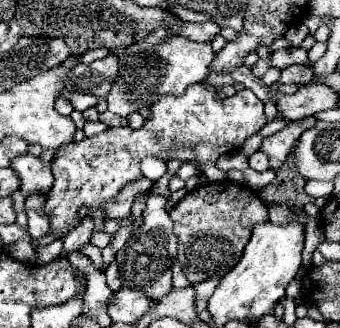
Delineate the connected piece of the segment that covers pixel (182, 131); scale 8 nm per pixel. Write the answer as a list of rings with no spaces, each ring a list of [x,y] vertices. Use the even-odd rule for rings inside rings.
[[[202,84],[188,86],[180,96],[164,94],[164,98],[150,106],[150,112],[150,118],[146,118],[140,130],[130,126],[106,128],[98,136],[60,146],[52,160],[54,184],[44,202],[44,214],[50,220],[50,234],[64,238],[74,230],[82,222],[78,216],[82,206],[88,208],[86,216],[94,220],[94,230],[102,232],[108,218],[104,204],[112,202],[128,182],[142,178],[140,162],[148,156],[164,162],[194,162],[208,182],[226,180],[226,172],[216,166],[216,160],[226,152],[238,150],[248,136],[256,134],[266,124],[264,102],[254,92],[242,90],[232,98],[220,100],[212,86],[206,88]]]

